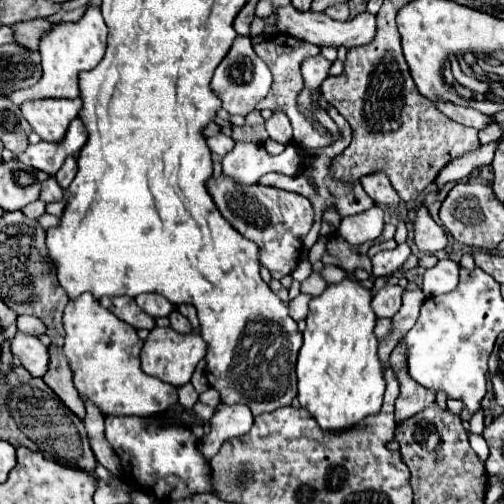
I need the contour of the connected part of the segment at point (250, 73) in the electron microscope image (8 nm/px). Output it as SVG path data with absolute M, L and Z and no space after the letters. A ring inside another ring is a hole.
M237 36L231 50L221 60L221 64L217 66L213 80L211 80L211 90L219 96L221 106L229 114L247 116L251 110L255 110L255 104L267 96L269 86L271 86L271 70L253 52L253 44L251 44L249 36Z

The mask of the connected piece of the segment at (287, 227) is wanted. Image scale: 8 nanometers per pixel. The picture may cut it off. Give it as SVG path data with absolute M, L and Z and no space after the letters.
M223 174L217 178L209 178L207 190L221 216L231 222L231 226L241 236L253 240L259 246L259 264L265 266L273 278L279 280L295 270L295 262L299 264L299 256L303 250L303 238L311 230L313 222L313 210L307 198L263 184L239 184Z

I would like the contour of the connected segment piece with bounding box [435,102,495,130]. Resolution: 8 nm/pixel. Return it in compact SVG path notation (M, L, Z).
M437 102L435 104L439 110L443 110L443 114L447 114L451 120L455 122L461 122L465 126L473 126L477 130L485 128L487 124L495 122L491 116L485 116L481 114L479 110L473 110L473 108L463 108L463 106L455 106L455 104L449 104L449 102Z

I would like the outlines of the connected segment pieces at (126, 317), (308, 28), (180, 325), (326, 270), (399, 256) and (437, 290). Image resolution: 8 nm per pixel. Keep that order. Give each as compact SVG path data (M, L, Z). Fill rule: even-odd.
M103 296L99 300L105 308L109 308L117 318L121 318L123 322L131 324L133 328L141 330L141 328L147 328L147 330L153 330L155 328L155 318L149 316L147 312L143 312L133 298L109 298L109 296Z
M283 6L283 8L275 10L275 18L277 18L277 28L281 32L287 32L287 34L301 38L301 40L307 40L315 46L333 46L333 48L345 46L345 48L351 48L351 46L367 44L375 36L375 16L369 14L369 12L357 14L351 22L337 22L337 20L331 20L327 14L299 12L293 6Z
M173 310L171 314L169 314L169 320L171 320L171 328L175 330L175 332L179 332L179 334L189 334L193 328L191 328L191 324L189 324L189 320L185 318L185 316L181 316L177 310Z
M323 266L323 270L321 270L319 274L323 274L323 276L327 278L327 284L341 282L341 280L347 276L347 274L345 274L345 272L341 272L337 266Z
M399 244L395 250L385 250L373 256L373 278L389 276L397 272L403 262L411 256L411 248L407 244Z
M441 260L423 274L423 292L427 298L447 294L457 286L459 264L453 260Z

